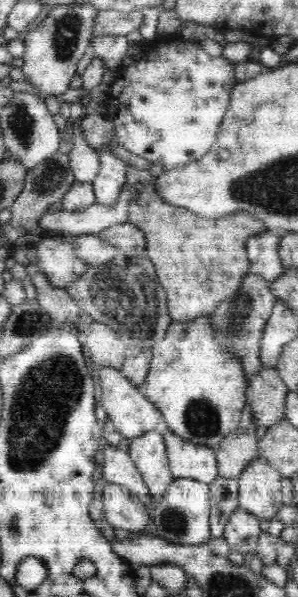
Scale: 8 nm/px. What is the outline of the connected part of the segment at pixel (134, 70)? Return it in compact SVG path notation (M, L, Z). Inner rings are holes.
M158 35L151 49L140 59L121 67L110 87L105 115L115 124L118 143L127 151L164 167L165 171L188 164L204 156L215 143L217 132L227 111L231 92L237 85L235 68L221 55L209 56L199 40L184 40L182 35Z

